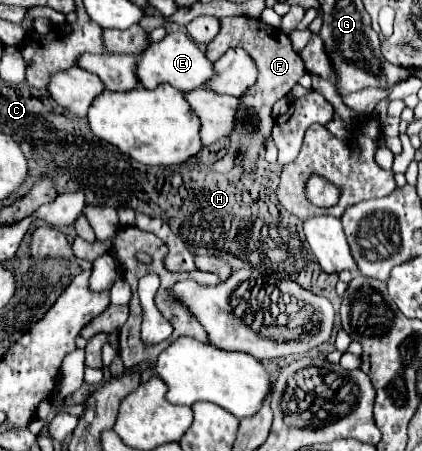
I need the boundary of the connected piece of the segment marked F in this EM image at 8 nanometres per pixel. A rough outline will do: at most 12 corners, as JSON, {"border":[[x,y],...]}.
{"border":[[219,18],[207,58],[245,48],[257,84],[241,96],[243,172],[271,138],[271,106],[305,74],[289,36],[257,18]]}

